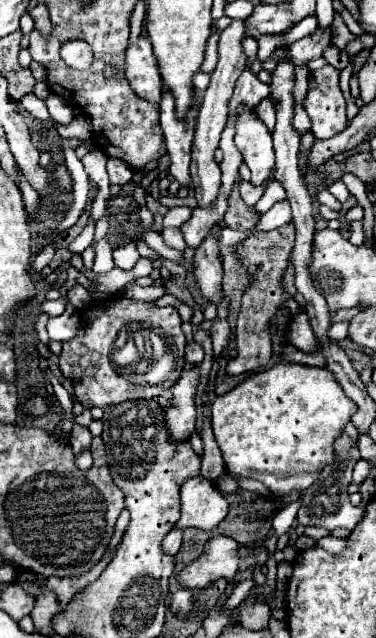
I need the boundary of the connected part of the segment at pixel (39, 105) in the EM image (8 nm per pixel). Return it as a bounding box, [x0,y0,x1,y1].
[20,92,50,120]

